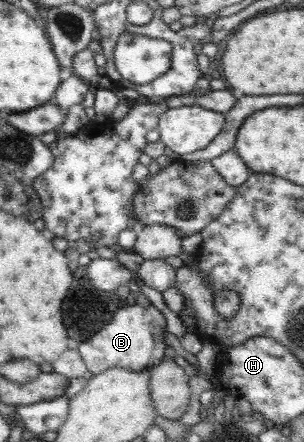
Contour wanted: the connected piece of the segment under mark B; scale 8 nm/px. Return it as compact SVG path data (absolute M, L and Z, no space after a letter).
M135 304L120 308L112 321L102 327L94 336L81 342L77 350L92 375L100 374L112 366L126 368L130 372L140 372L142 368L152 368L164 358L166 343L164 332L166 331L166 319L156 307L146 307Z

